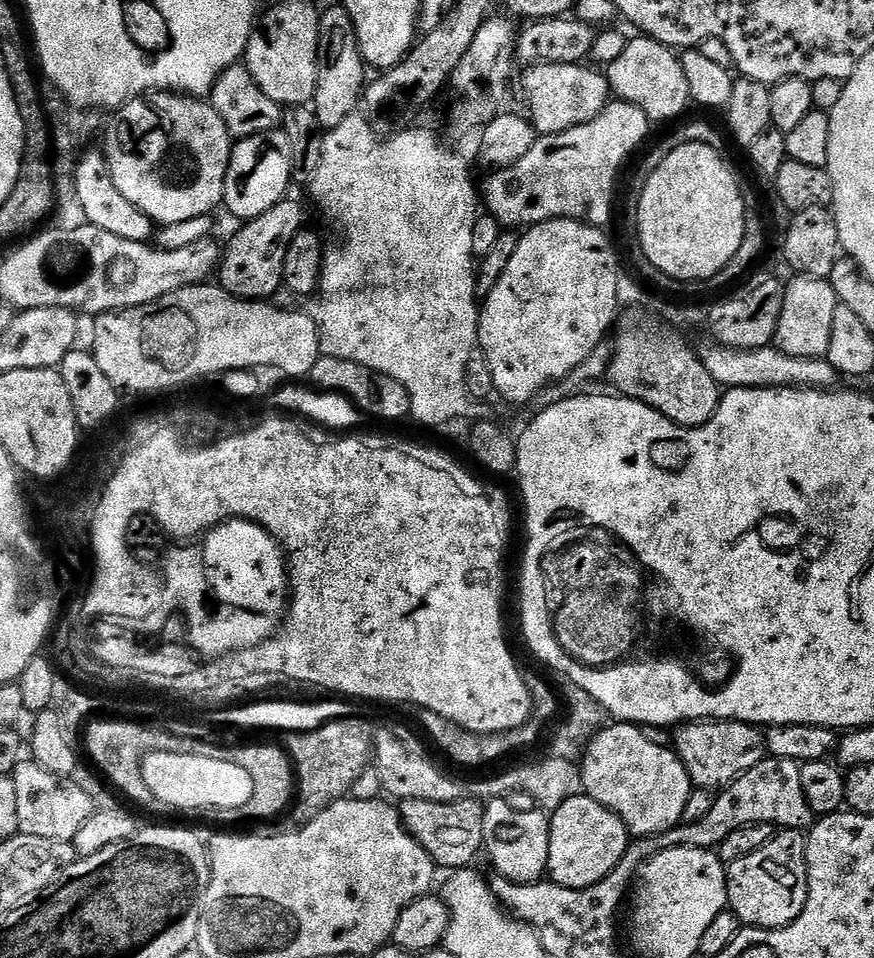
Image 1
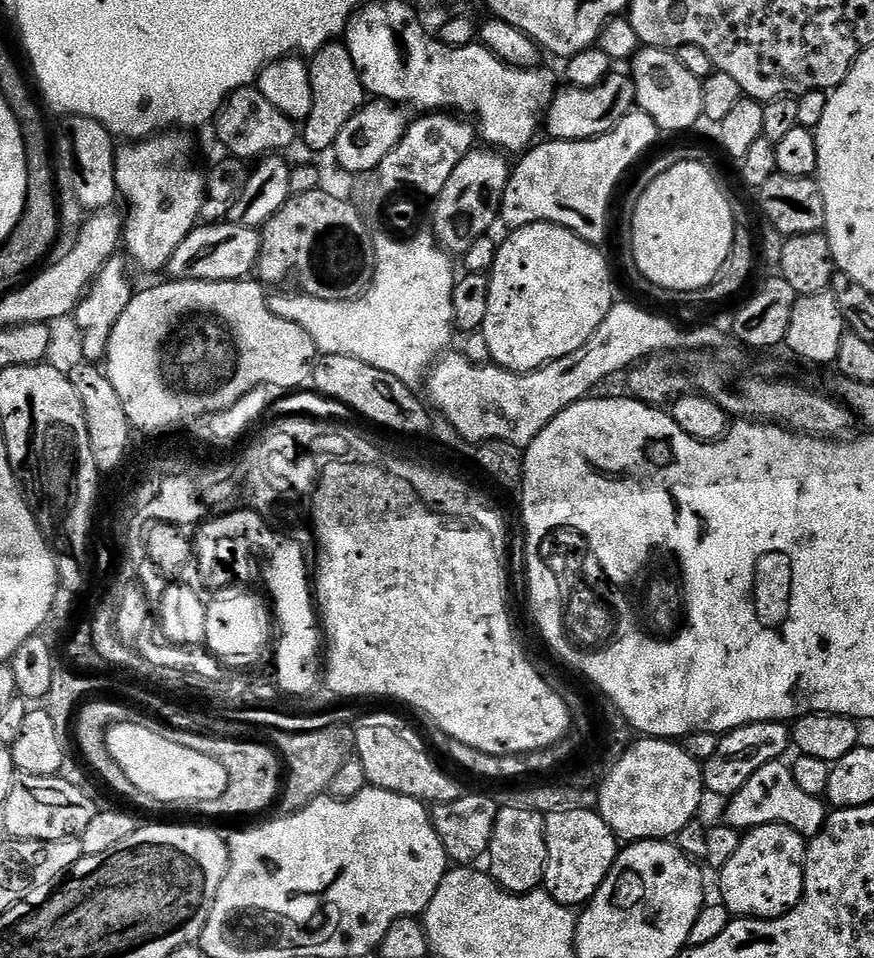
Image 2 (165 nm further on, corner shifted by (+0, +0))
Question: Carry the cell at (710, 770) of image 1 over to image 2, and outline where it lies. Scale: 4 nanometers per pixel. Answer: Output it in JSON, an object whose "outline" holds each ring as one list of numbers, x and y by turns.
{"outline":[[771,720,761,724,747,724,741,728,735,728,732,732,725,732,719,737,720,745,716,753,702,764,704,774,704,786,709,793,723,798,732,797,735,792,742,790,746,782,762,766,770,762,780,760,784,751,790,748,790,728,787,723]]}

